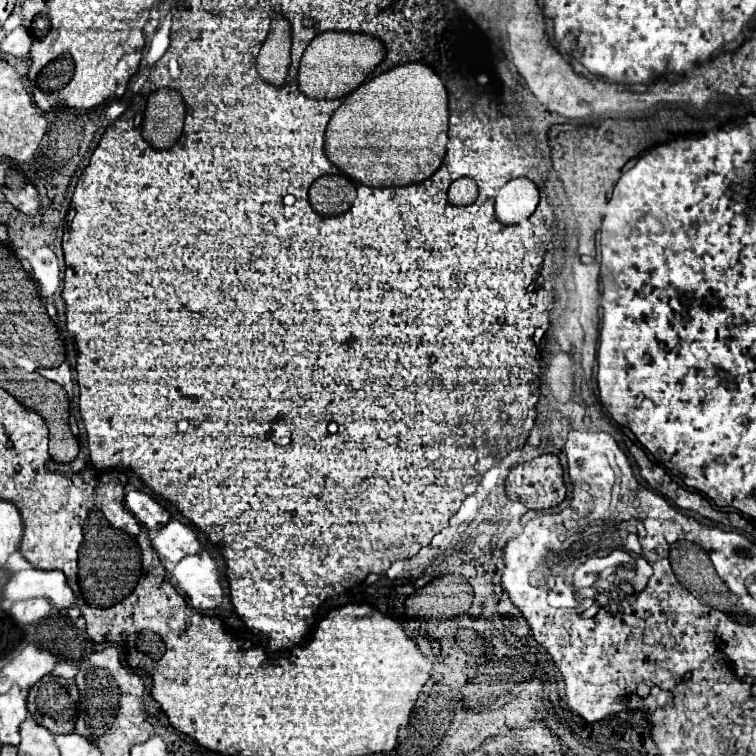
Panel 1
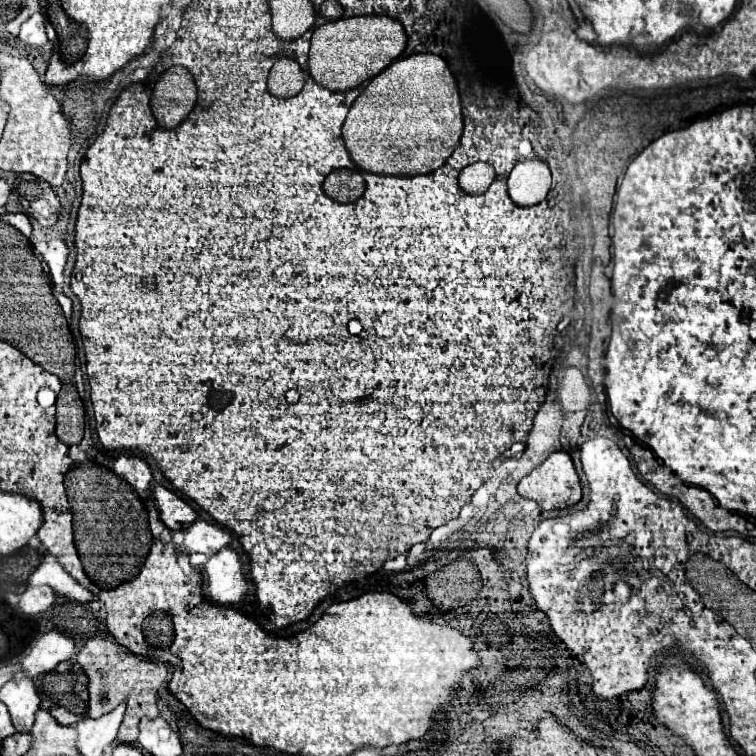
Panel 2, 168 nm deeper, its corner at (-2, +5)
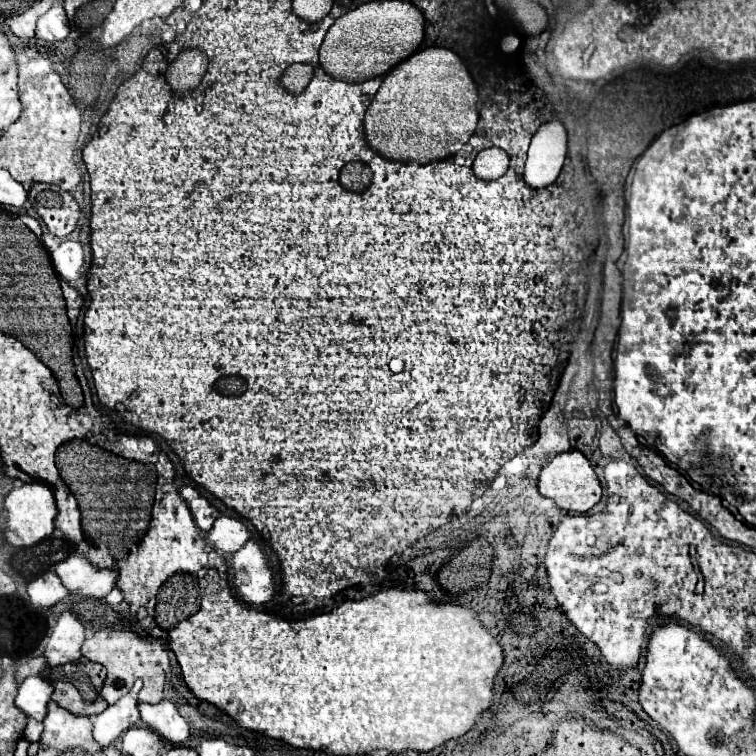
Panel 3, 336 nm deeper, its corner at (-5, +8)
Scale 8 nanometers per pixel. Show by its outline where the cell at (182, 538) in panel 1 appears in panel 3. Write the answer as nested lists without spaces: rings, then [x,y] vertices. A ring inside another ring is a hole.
[[[219,517],[205,539],[219,555],[225,555],[235,553],[247,539],[251,539],[251,533],[243,521],[233,517]]]

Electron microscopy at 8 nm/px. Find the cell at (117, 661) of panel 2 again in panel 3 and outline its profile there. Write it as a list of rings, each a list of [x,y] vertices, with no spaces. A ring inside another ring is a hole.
[[[101,629],[101,631],[95,631],[83,643],[81,653],[89,661],[97,661],[107,669],[107,679],[103,683],[103,699],[109,705],[121,699],[131,689],[135,679],[143,681],[143,689],[139,691],[141,703],[159,703],[163,699],[163,687],[169,671],[169,655],[159,641],[143,639],[125,629]]]

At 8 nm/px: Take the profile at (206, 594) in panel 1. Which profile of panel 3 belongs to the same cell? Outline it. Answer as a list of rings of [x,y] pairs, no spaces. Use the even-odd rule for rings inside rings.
[[[249,539],[245,547],[233,553],[229,567],[231,567],[231,585],[243,603],[263,605],[273,597],[275,593],[273,571],[259,543]]]

